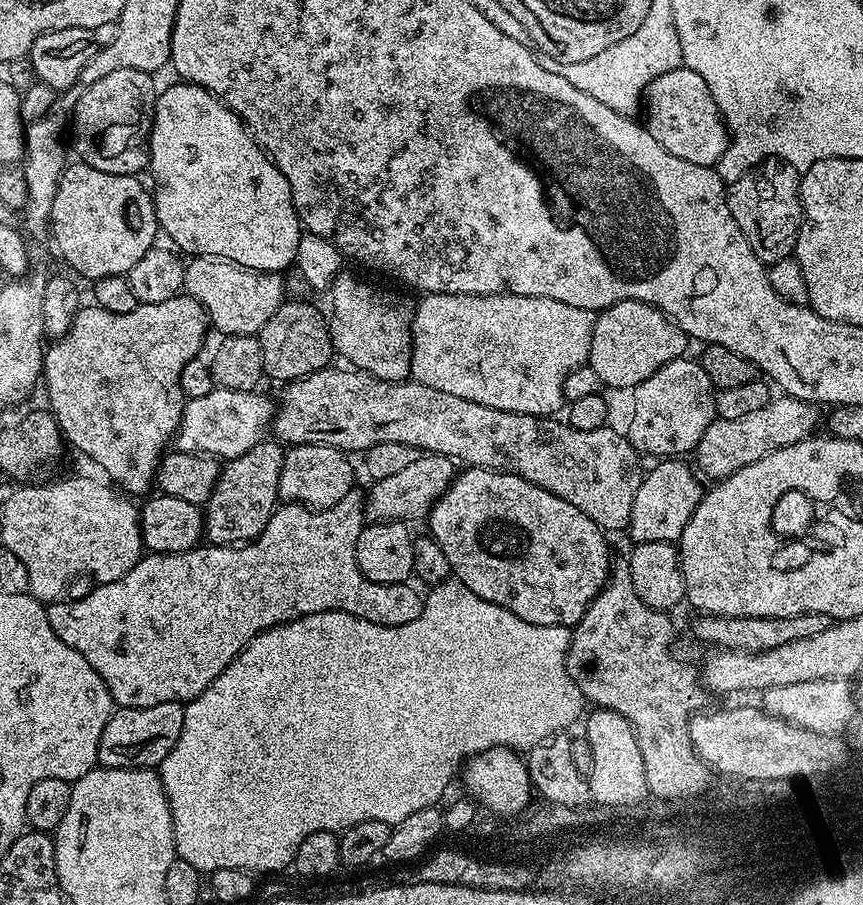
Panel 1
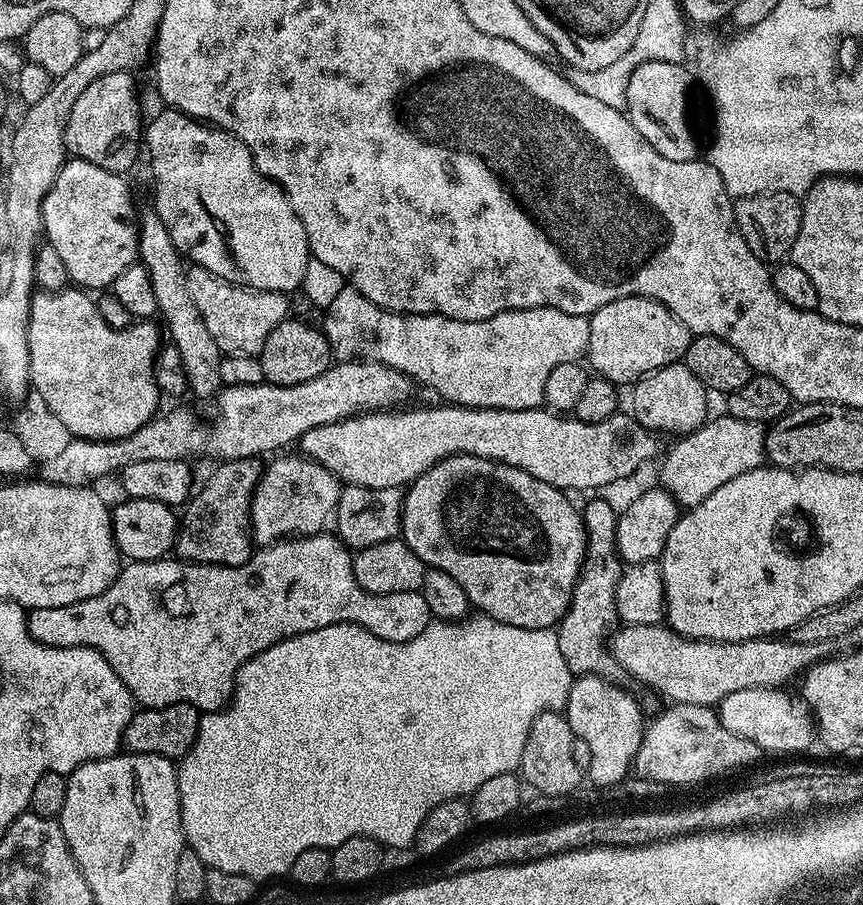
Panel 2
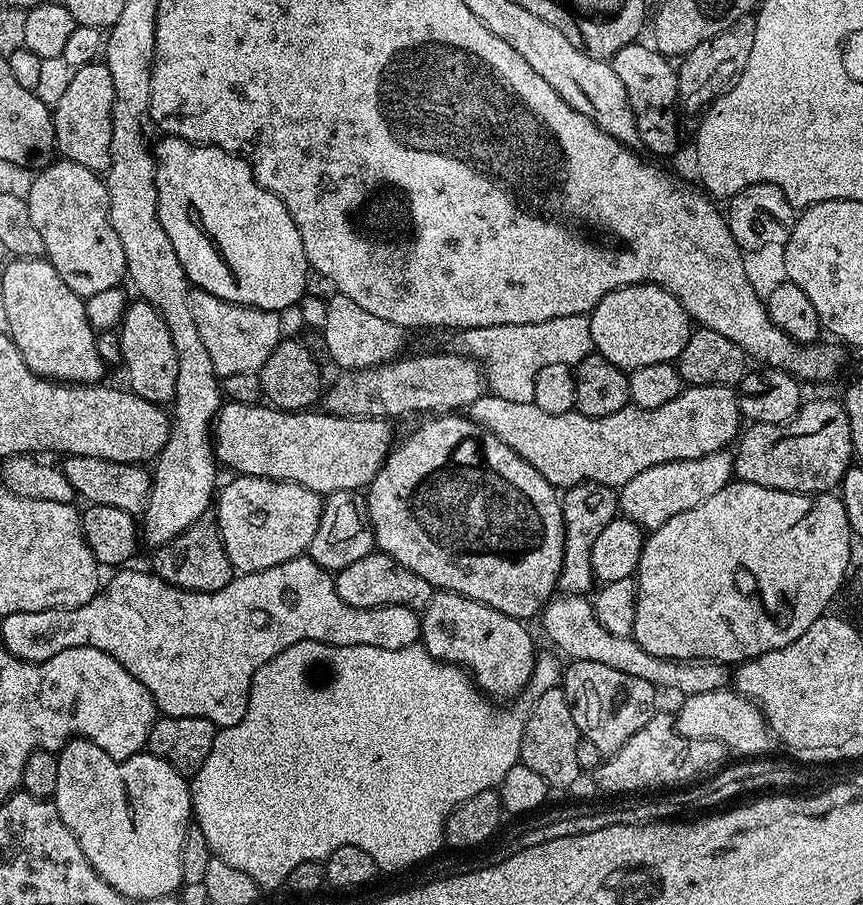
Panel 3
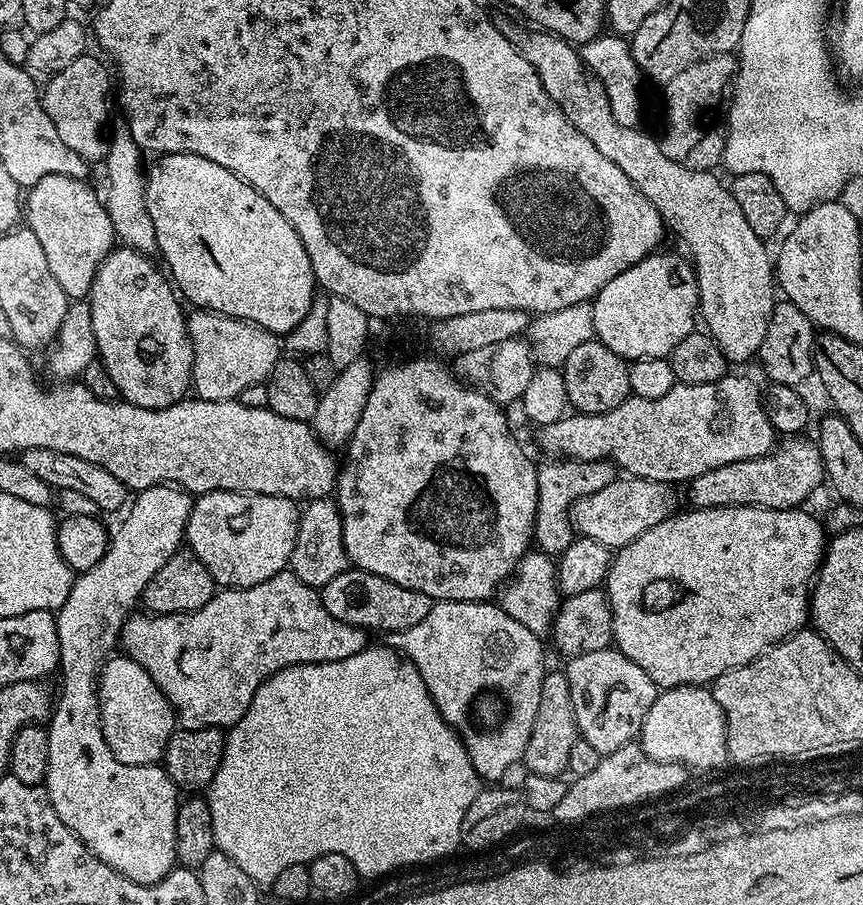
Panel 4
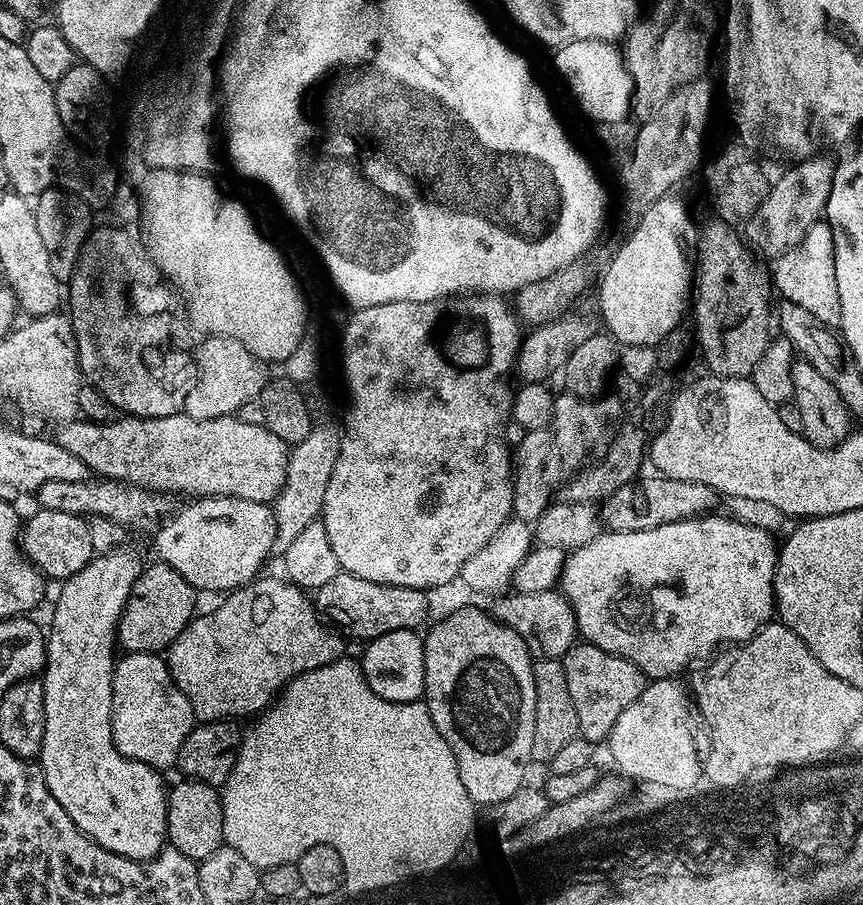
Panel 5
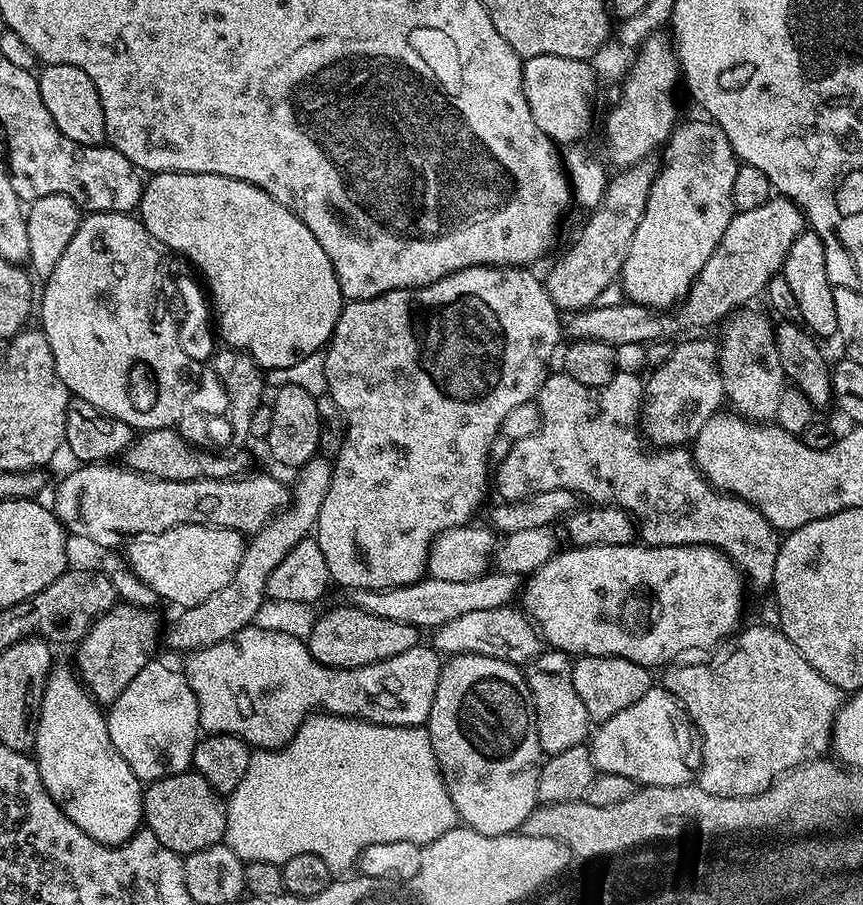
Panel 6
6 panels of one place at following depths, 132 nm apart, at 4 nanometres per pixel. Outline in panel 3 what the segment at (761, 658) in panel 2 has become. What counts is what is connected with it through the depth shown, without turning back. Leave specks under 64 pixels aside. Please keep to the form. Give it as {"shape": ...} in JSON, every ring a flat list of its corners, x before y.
{"shape":[[560,594,544,605,542,621,544,632,568,655,569,661,589,660,602,662,602,666,611,666,613,670,622,670,622,674,634,674,634,678,646,678,646,682,656,685,657,689,673,688,681,692,681,697,697,696,707,692,727,689,730,684,730,668,727,664,718,664,715,660,663,660,646,654,642,646,631,636,610,634,596,618,592,610,592,600,584,594]]}

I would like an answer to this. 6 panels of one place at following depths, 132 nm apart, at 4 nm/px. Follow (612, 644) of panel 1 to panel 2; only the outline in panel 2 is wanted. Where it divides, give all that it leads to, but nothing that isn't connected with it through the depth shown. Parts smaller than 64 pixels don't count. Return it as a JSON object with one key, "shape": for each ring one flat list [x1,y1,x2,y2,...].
{"shape":[[592,500,583,505,584,567,580,570,580,578,576,581,570,606,555,629,558,638,558,650,562,650,562,658,566,658,568,668,573,674,585,676,615,677,618,669,606,641,610,633,617,627,616,591,622,571,622,561,616,549,616,527,618,526,618,508,608,500]]}

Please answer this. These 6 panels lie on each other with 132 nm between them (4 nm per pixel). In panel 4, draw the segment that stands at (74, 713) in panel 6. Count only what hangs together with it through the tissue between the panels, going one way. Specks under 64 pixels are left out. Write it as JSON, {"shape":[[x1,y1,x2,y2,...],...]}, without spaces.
{"shape":[[159,484,135,493,134,499,123,513,125,516,120,529,111,533,106,554,90,570,79,573,73,579,70,598,66,598,64,605,55,613,60,651,60,697,55,697,54,707,46,724,50,738,46,791,58,818,66,822,68,829,75,832,91,852,102,858,106,866,118,870,126,878,139,884,156,884,177,867,176,811,180,805,178,789,163,767,154,764,134,766,118,762,118,758,114,758,100,725,98,681,104,661,113,655,117,647,124,623,133,615,135,608,132,607,141,603,146,586,154,578,154,574,158,574,158,570,162,570,162,566,170,562,175,552,181,551,193,503,193,497,174,484]]}

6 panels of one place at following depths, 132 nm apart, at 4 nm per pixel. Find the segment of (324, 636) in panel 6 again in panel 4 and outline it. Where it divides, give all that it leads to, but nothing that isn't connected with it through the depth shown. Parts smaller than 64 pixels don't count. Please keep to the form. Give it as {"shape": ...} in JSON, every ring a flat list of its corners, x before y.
{"shape":[[352,566,348,571,338,574,338,578,330,578,326,586,319,589,320,601,338,622,346,622,355,628,363,628,376,632,405,632,410,626,418,626,426,614,430,614,433,600,418,590,410,590,406,586,398,586,398,582,390,582,378,574,364,572]]}

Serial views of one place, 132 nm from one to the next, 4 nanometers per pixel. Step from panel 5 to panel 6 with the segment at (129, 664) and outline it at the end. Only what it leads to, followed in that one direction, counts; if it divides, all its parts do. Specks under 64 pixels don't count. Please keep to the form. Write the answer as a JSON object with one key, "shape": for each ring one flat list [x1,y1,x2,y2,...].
{"shape":[[149,662,134,674,130,686,118,694,118,698,107,709,108,729,110,730,110,742,126,758,130,770,142,782,161,780,167,776,173,776,179,772,187,772,192,768,192,755,196,749,196,741,201,739,202,729,198,718,198,702,194,690,190,690,188,680,183,671,171,668,168,664,156,664]]}

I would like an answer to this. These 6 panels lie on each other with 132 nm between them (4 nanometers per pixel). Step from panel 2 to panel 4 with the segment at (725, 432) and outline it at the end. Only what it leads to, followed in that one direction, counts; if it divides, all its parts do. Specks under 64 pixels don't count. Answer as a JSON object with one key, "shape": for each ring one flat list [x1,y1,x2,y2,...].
{"shape":[[617,478,611,480,602,490,582,498,572,505,572,522,580,536,589,536,594,542,602,542,610,550,625,548,634,538,646,534,658,522,677,511,677,489,671,484,638,480,635,478]]}

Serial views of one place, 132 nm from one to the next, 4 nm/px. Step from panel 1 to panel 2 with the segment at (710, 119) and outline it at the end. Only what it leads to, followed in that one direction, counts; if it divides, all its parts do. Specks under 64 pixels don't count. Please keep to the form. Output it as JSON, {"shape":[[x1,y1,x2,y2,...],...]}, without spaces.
{"shape":[[642,62,630,74,630,82,626,86,626,115,628,121,662,154,662,158,670,158,670,162,690,162,697,159,696,140,692,137,692,128,688,125,688,72,684,64,674,62]]}

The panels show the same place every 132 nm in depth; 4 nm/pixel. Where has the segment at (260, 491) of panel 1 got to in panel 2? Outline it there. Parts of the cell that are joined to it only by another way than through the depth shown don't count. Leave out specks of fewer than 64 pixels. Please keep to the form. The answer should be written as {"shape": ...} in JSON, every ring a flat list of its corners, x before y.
{"shape":[[259,459,226,460,215,465,204,485,183,505,176,530,175,555,189,564,242,566,252,557,252,519,248,513,252,495,260,481]]}

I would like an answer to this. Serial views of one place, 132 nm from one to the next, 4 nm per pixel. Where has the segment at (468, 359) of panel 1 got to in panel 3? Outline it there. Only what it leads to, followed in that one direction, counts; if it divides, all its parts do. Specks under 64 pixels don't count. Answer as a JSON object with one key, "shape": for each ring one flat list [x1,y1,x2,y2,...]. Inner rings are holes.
{"shape":[[335,294,327,299,326,326,322,330,324,348,328,356,337,364,340,370,355,370,357,368,374,368,378,364,386,364,399,357,404,344,405,329,394,322,386,322,386,318,377,318,362,306,357,306,352,299],[587,315,554,318,527,325,526,330,522,330,518,324,499,324,496,328,465,328,459,333,459,351,471,360,482,362,486,388,491,395,510,398,510,402,530,404,533,403,534,380,538,370,548,363,572,360,572,352,568,349,568,336,560,332,563,328,576,328,574,356,577,361,593,355,592,335]]}

